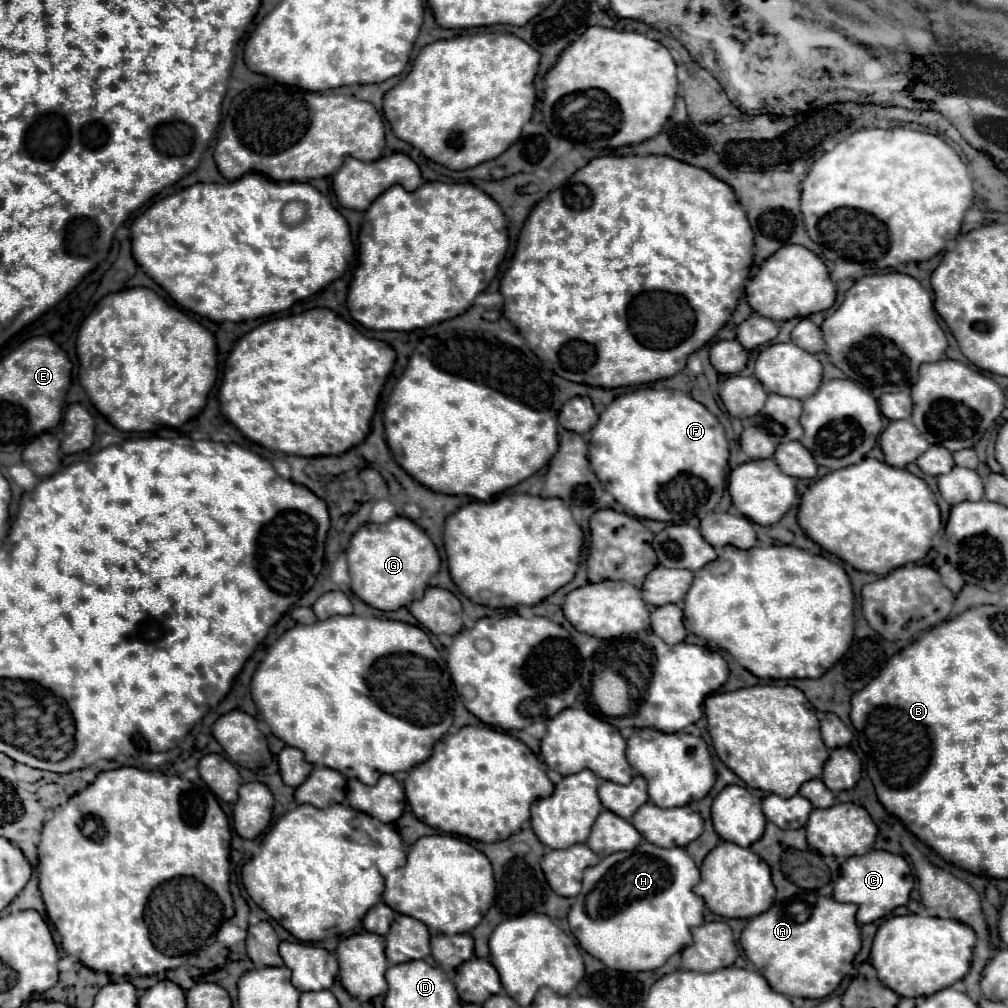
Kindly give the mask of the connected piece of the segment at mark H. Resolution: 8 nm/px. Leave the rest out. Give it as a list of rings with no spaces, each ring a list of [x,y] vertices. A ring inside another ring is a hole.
[[[644,840],[636,850],[616,852],[612,856],[606,856],[596,868],[586,870],[584,888],[576,896],[568,914],[570,930],[588,954],[602,960],[612,970],[622,970],[622,972],[656,970],[672,954],[690,946],[692,944],[690,928],[700,926],[704,922],[704,916],[702,916],[704,900],[692,892],[692,888],[698,882],[700,882],[700,870],[684,848],[678,848],[678,846],[660,848]],[[598,886],[604,886],[600,894],[602,898],[600,906],[586,906],[588,894],[592,894]]]

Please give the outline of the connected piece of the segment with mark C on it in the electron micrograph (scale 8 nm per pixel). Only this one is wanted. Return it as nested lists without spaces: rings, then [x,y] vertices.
[[[870,850],[864,856],[848,858],[840,868],[840,878],[834,888],[834,898],[838,902],[852,902],[858,906],[858,924],[870,924],[878,918],[888,916],[894,908],[904,906],[910,898],[914,878],[906,860],[898,854],[886,850]]]

